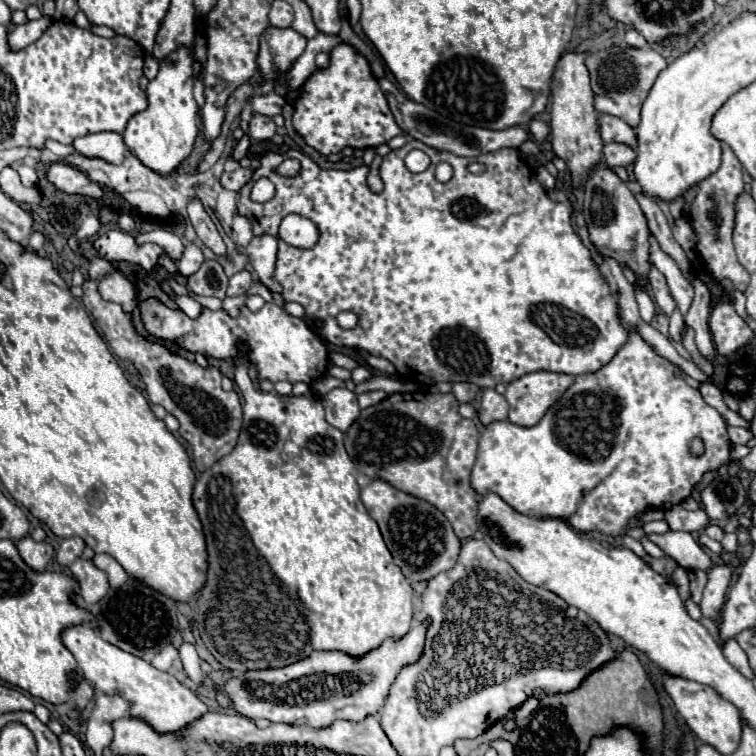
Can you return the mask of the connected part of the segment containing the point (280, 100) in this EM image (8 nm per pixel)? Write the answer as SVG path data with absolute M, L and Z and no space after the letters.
M274 92L266 94L266 96L254 96L250 100L250 106L252 106L252 112L254 114L264 114L264 116L276 116L280 114L280 108L284 104L284 96L278 96Z

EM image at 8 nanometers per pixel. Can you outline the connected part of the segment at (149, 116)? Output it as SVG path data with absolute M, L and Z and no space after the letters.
M188 50L174 52L168 60L160 62L160 72L148 84L148 108L132 116L126 126L124 142L130 152L150 170L160 176L172 174L192 152L198 126L196 126L196 112L198 104L192 96L192 62L194 56Z

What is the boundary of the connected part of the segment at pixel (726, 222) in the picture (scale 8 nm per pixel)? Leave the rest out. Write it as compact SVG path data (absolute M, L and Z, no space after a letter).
M728 144L722 148L722 164L720 168L704 178L698 184L698 194L690 208L690 224L696 234L696 252L704 264L704 268L712 274L716 282L730 280L734 284L734 290L746 290L748 286L748 272L740 266L734 252L734 218L736 218L736 200L744 192L744 180L742 180L742 164L732 152Z

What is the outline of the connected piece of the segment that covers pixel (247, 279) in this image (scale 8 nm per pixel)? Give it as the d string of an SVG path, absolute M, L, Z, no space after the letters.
M242 270L238 274L234 274L230 278L230 284L228 284L228 296L240 296L240 294L246 294L252 286L252 280L254 280L254 274L250 270Z

